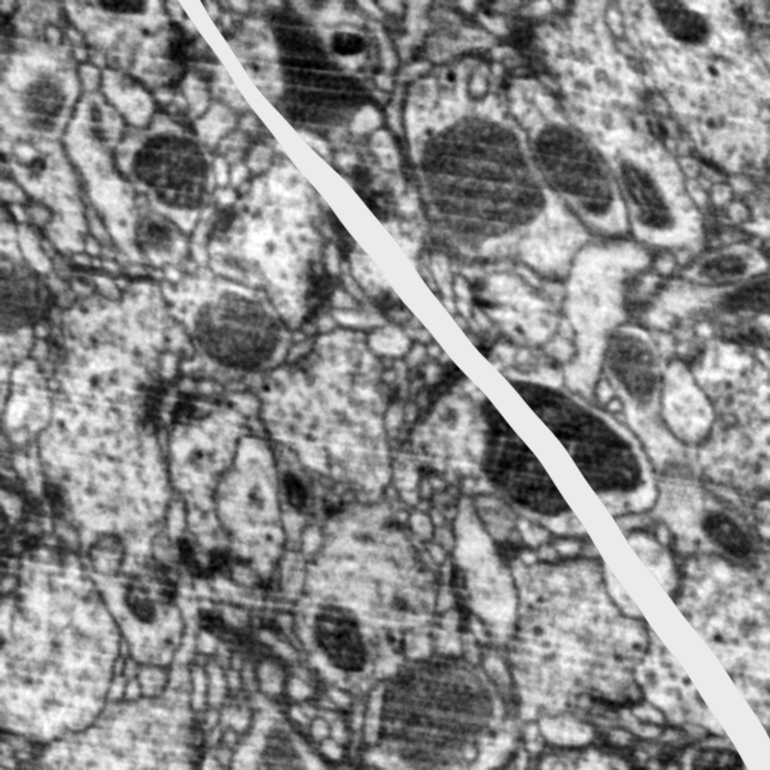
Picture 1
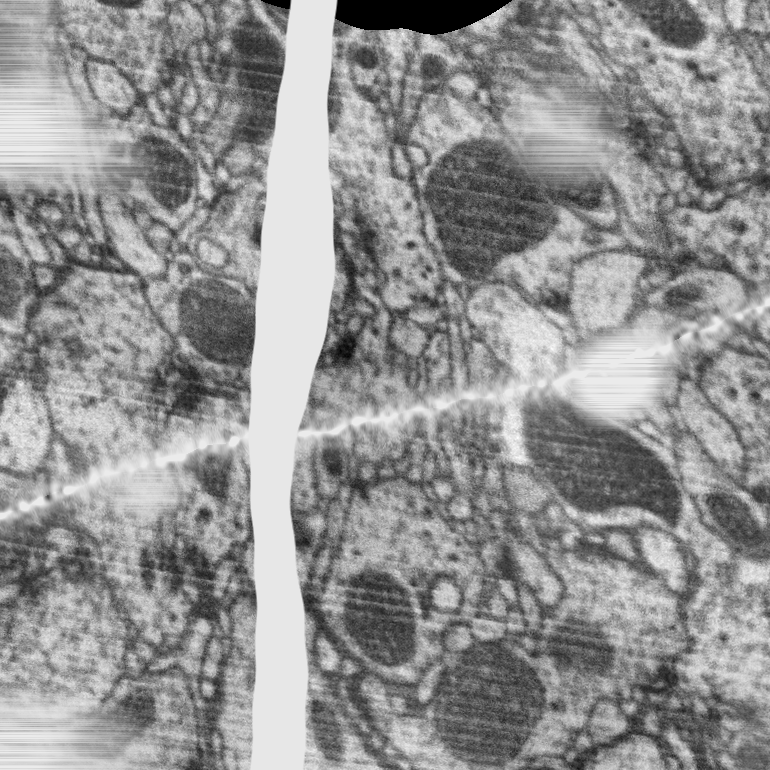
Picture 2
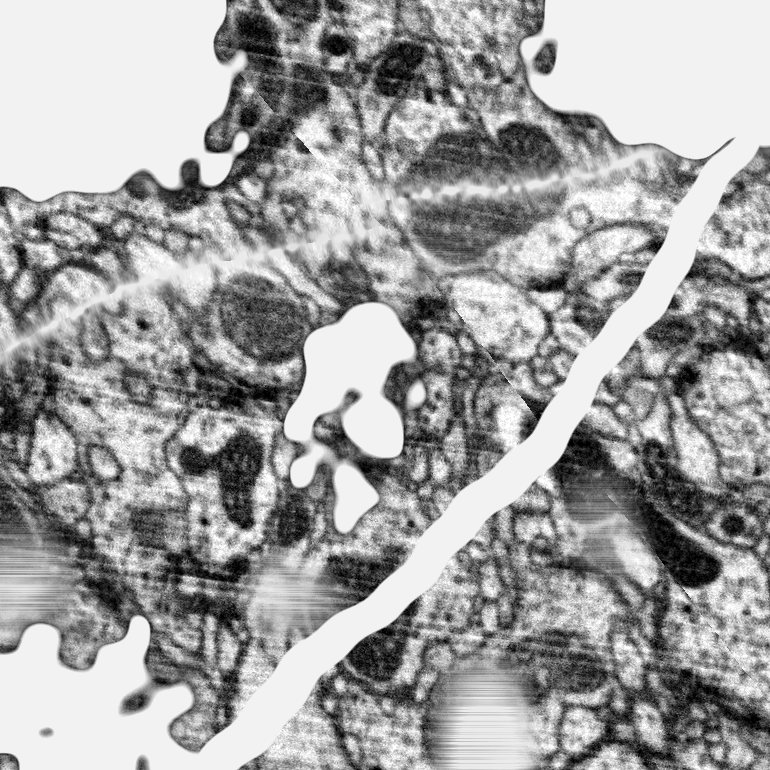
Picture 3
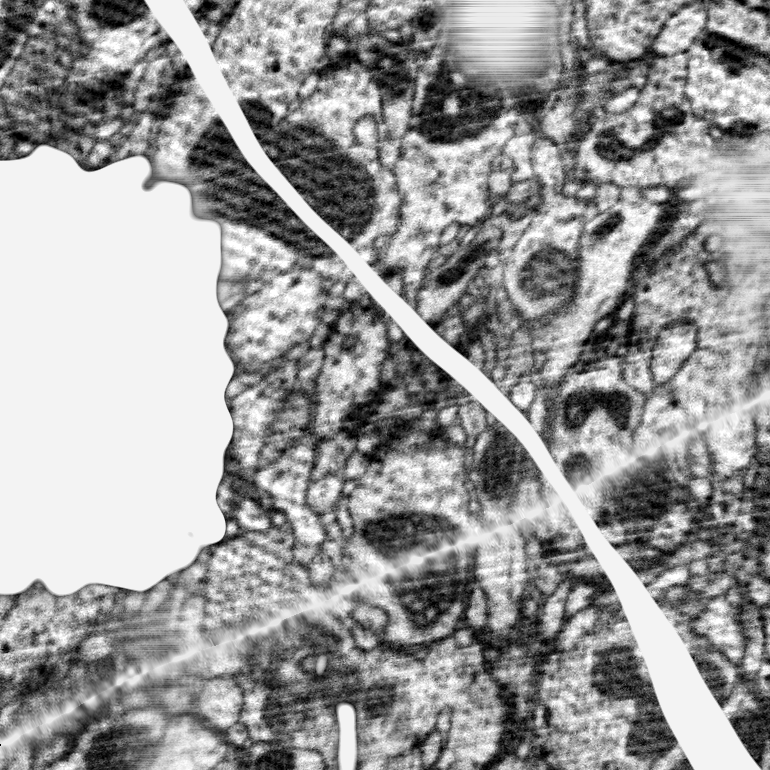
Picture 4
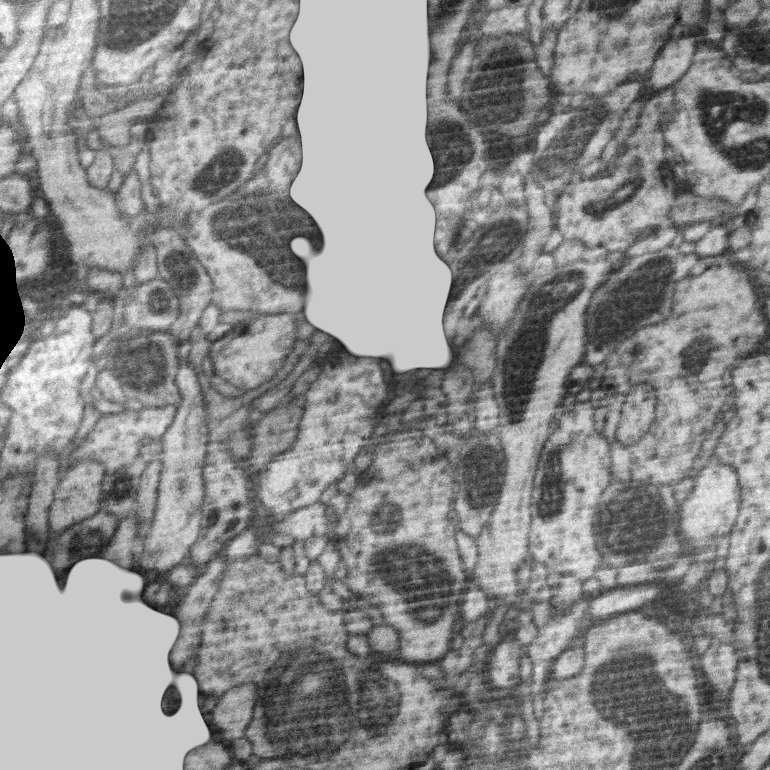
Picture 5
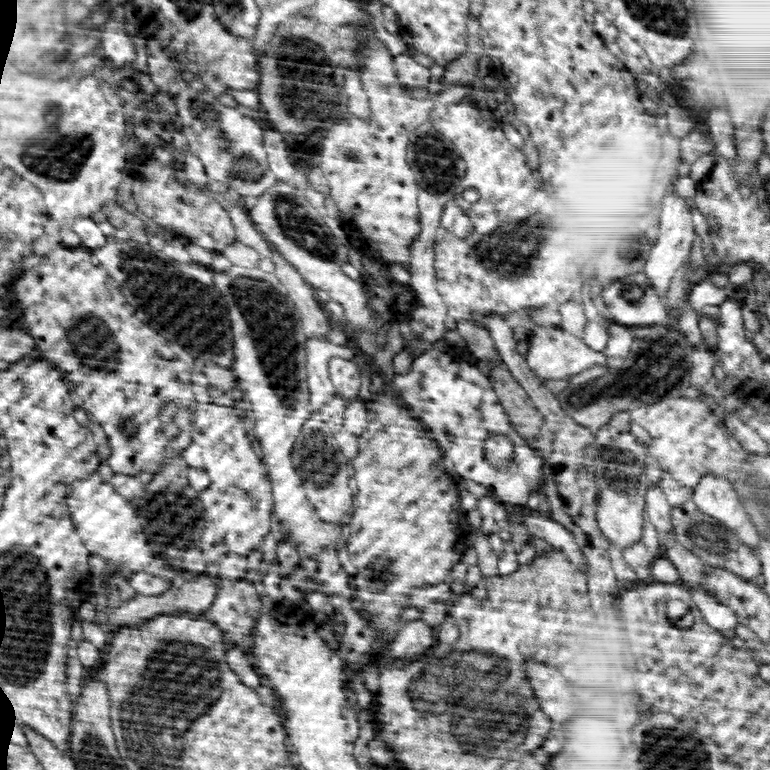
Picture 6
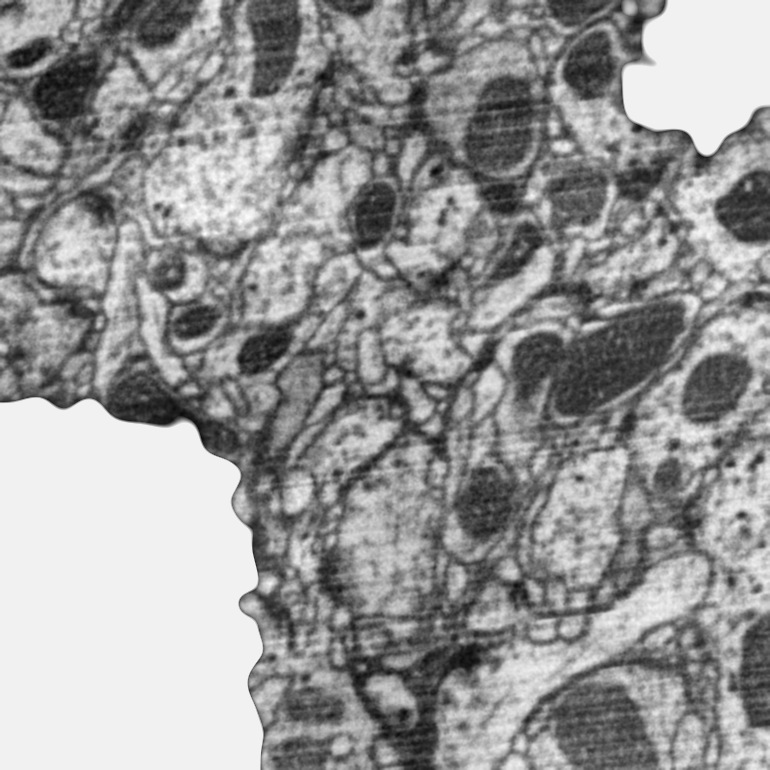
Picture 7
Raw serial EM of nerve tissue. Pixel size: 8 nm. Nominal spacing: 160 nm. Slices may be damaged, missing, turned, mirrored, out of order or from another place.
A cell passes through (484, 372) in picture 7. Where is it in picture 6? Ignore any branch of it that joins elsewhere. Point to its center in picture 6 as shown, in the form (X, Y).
(320, 352)

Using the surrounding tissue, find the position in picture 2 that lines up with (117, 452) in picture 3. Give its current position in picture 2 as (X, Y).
(97, 453)

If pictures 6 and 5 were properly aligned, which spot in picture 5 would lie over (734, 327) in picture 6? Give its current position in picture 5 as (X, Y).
(68, 334)

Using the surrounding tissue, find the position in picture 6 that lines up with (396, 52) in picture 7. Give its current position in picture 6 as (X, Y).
(417, 13)

